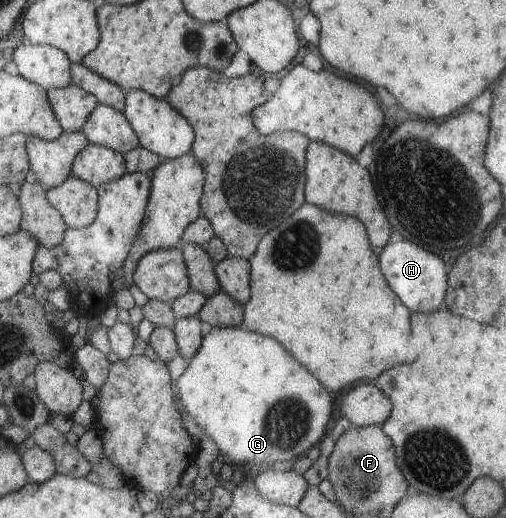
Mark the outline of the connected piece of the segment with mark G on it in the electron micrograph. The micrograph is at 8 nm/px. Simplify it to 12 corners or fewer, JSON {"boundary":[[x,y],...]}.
{"boundary":[[212,327],[173,385],[220,459],[304,456],[329,392],[273,338]]}

